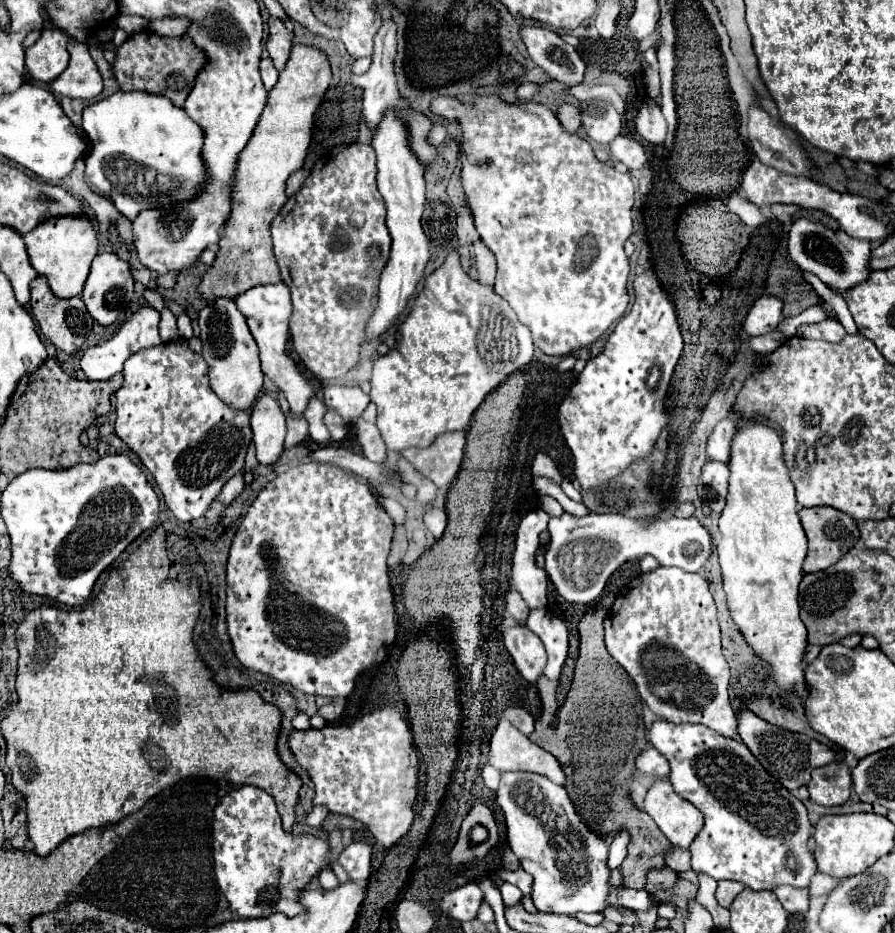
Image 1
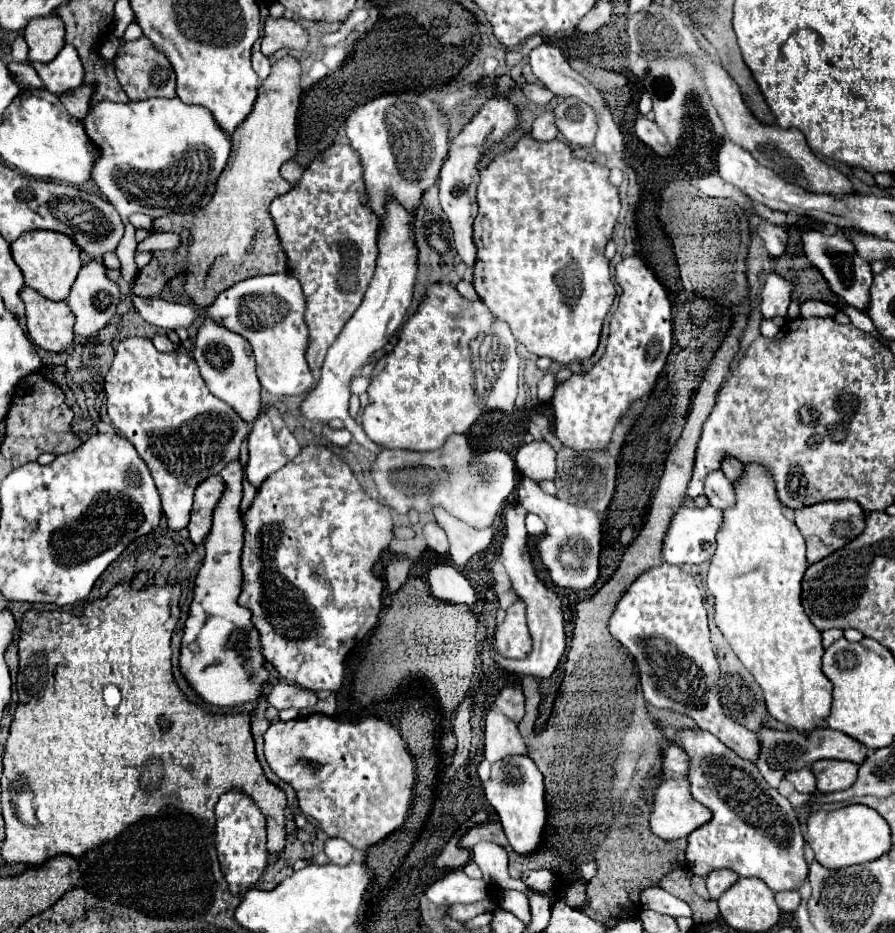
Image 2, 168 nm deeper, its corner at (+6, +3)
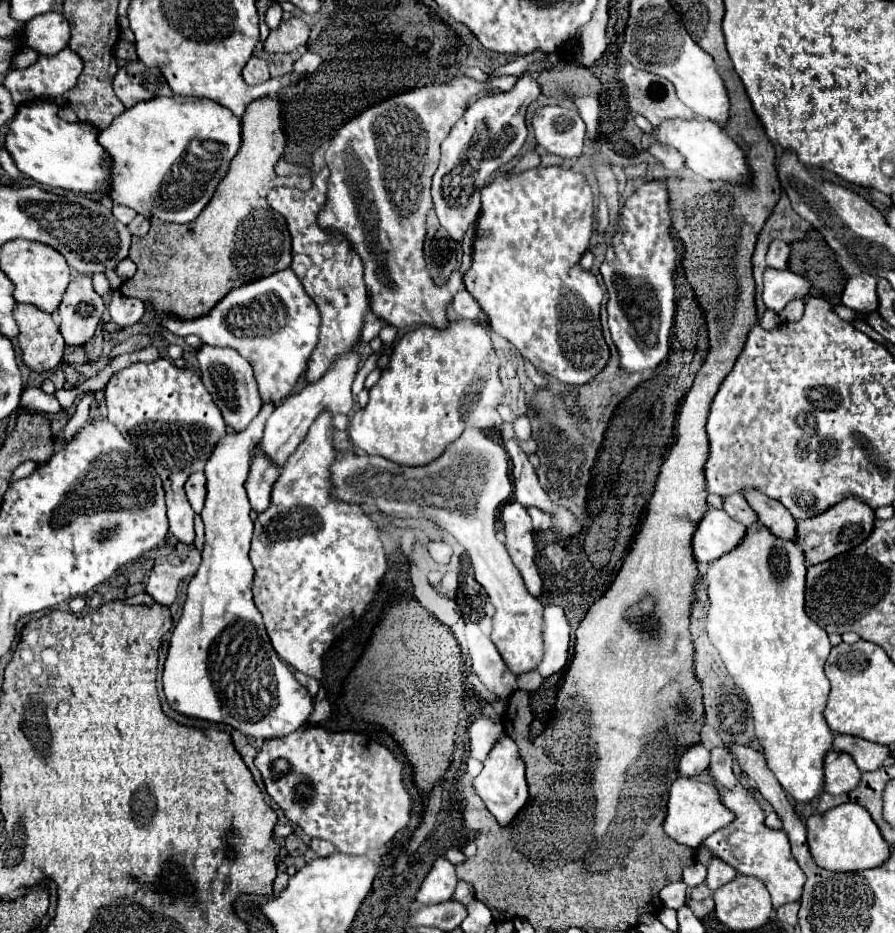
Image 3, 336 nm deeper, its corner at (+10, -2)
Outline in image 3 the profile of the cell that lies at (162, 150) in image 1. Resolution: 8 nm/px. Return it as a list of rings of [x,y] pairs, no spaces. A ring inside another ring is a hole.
[[[158,97],[136,103],[98,133],[98,143],[112,157],[112,183],[108,197],[114,205],[134,209],[138,215],[148,219],[162,219],[172,223],[194,221],[214,195],[216,185],[228,171],[232,157],[240,149],[240,119],[200,97]]]

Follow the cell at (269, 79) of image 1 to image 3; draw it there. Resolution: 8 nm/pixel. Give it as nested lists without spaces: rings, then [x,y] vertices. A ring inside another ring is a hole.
[[[250,57],[250,61],[246,63],[244,71],[244,81],[248,85],[258,85],[258,83],[264,83],[270,79],[270,71],[268,71],[268,63],[260,57]]]

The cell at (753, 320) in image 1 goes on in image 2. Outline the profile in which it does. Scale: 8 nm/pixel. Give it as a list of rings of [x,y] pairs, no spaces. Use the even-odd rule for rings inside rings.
[[[768,274],[764,290],[762,290],[762,314],[764,318],[774,318],[774,316],[782,316],[786,318],[786,310],[790,304],[790,294],[792,294],[792,284],[790,280],[778,276],[778,274]]]

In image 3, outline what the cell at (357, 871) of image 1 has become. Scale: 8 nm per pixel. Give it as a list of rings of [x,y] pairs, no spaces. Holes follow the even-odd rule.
[[[312,839],[310,849],[312,849],[318,857],[328,857],[330,853],[336,851],[336,847],[334,847],[330,841],[324,841],[324,839]]]

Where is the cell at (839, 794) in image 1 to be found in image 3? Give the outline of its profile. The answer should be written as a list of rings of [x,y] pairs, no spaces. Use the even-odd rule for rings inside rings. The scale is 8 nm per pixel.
[[[828,751],[824,757],[824,793],[842,795],[856,789],[860,783],[860,771],[852,757],[846,753]]]

